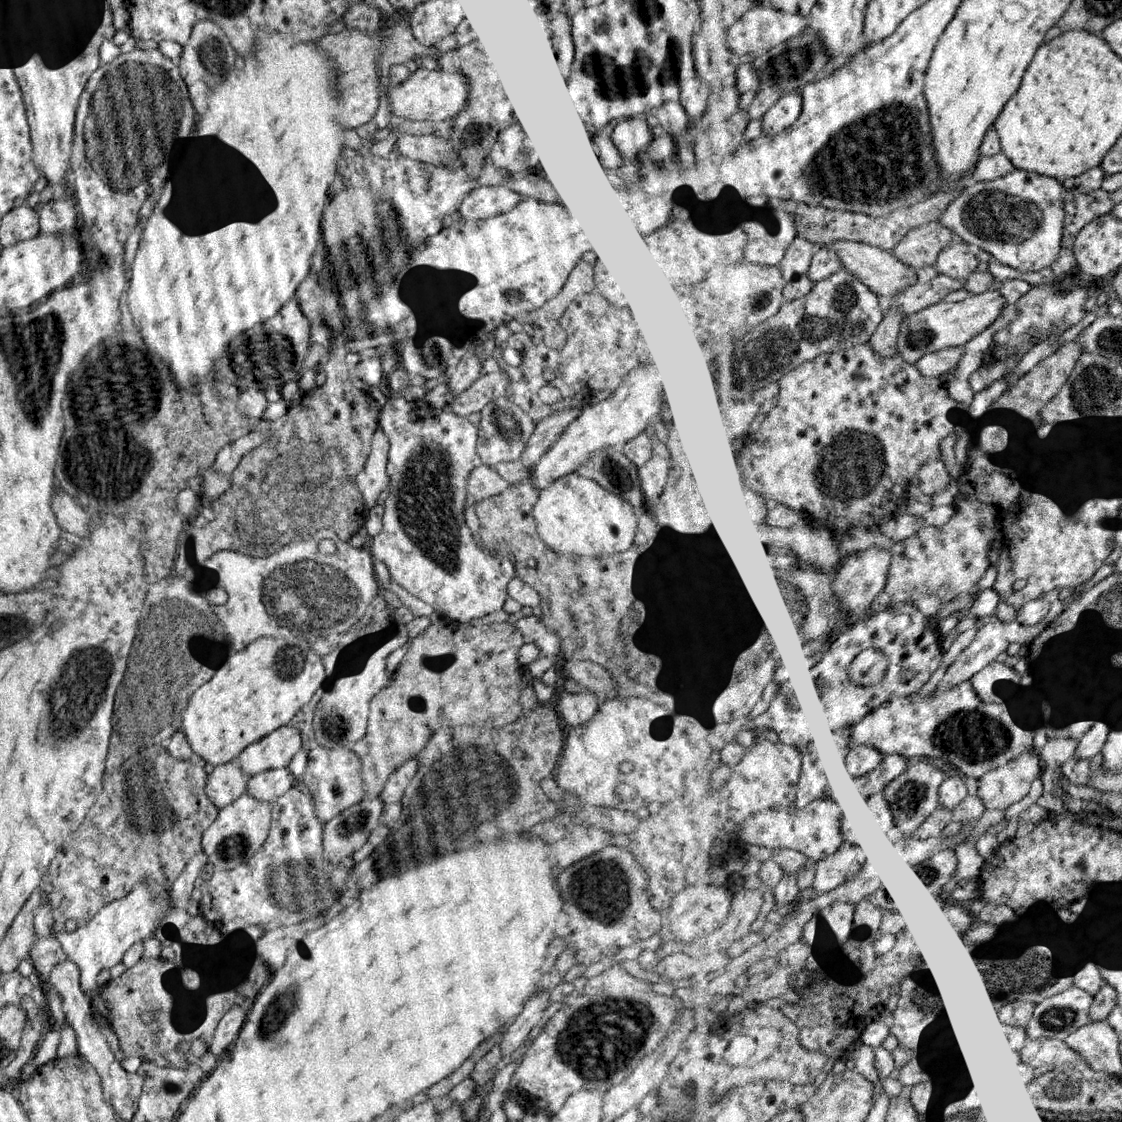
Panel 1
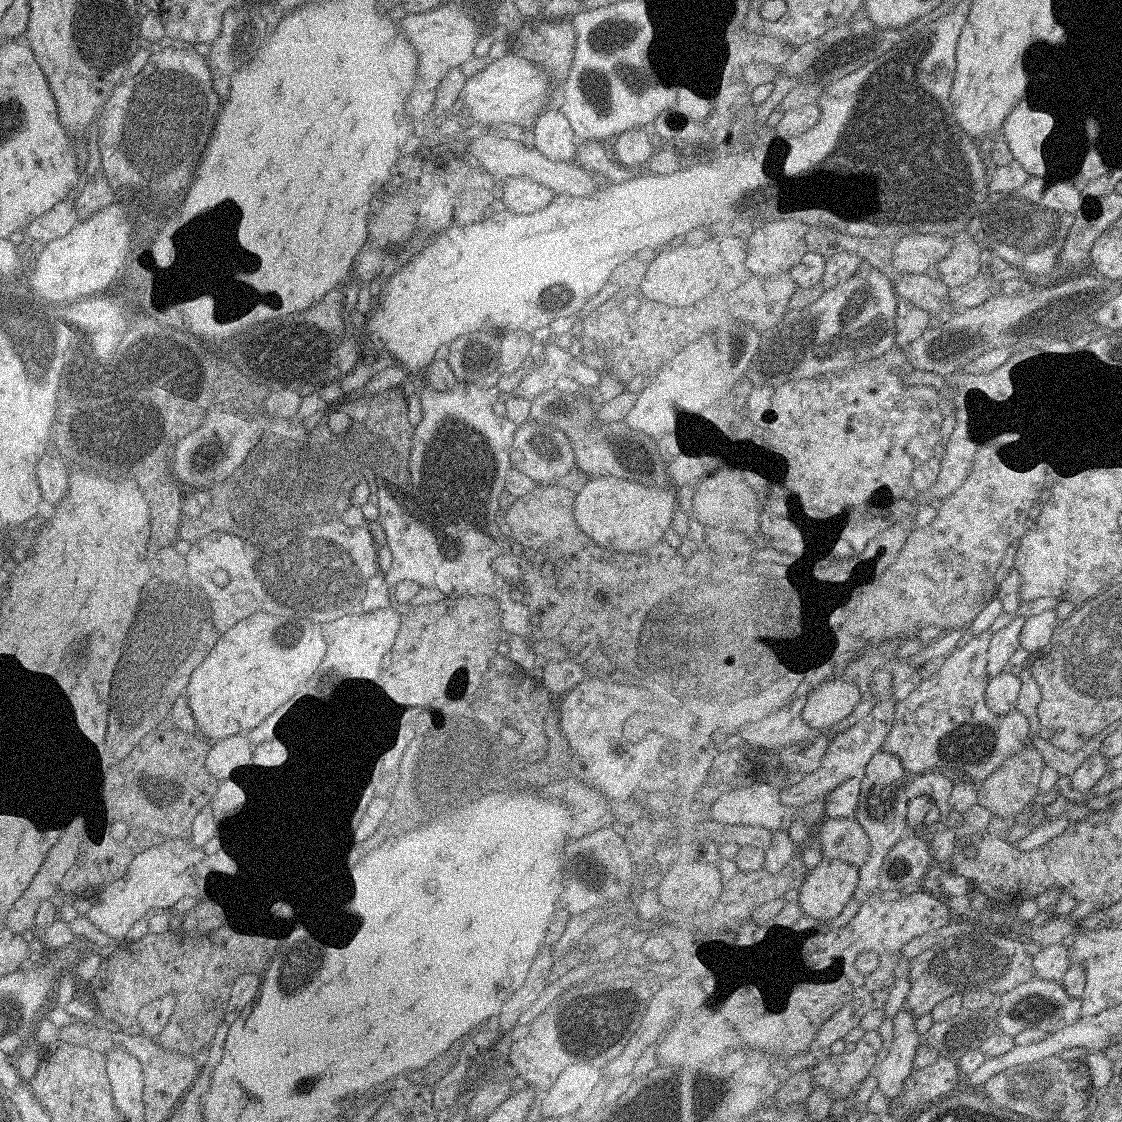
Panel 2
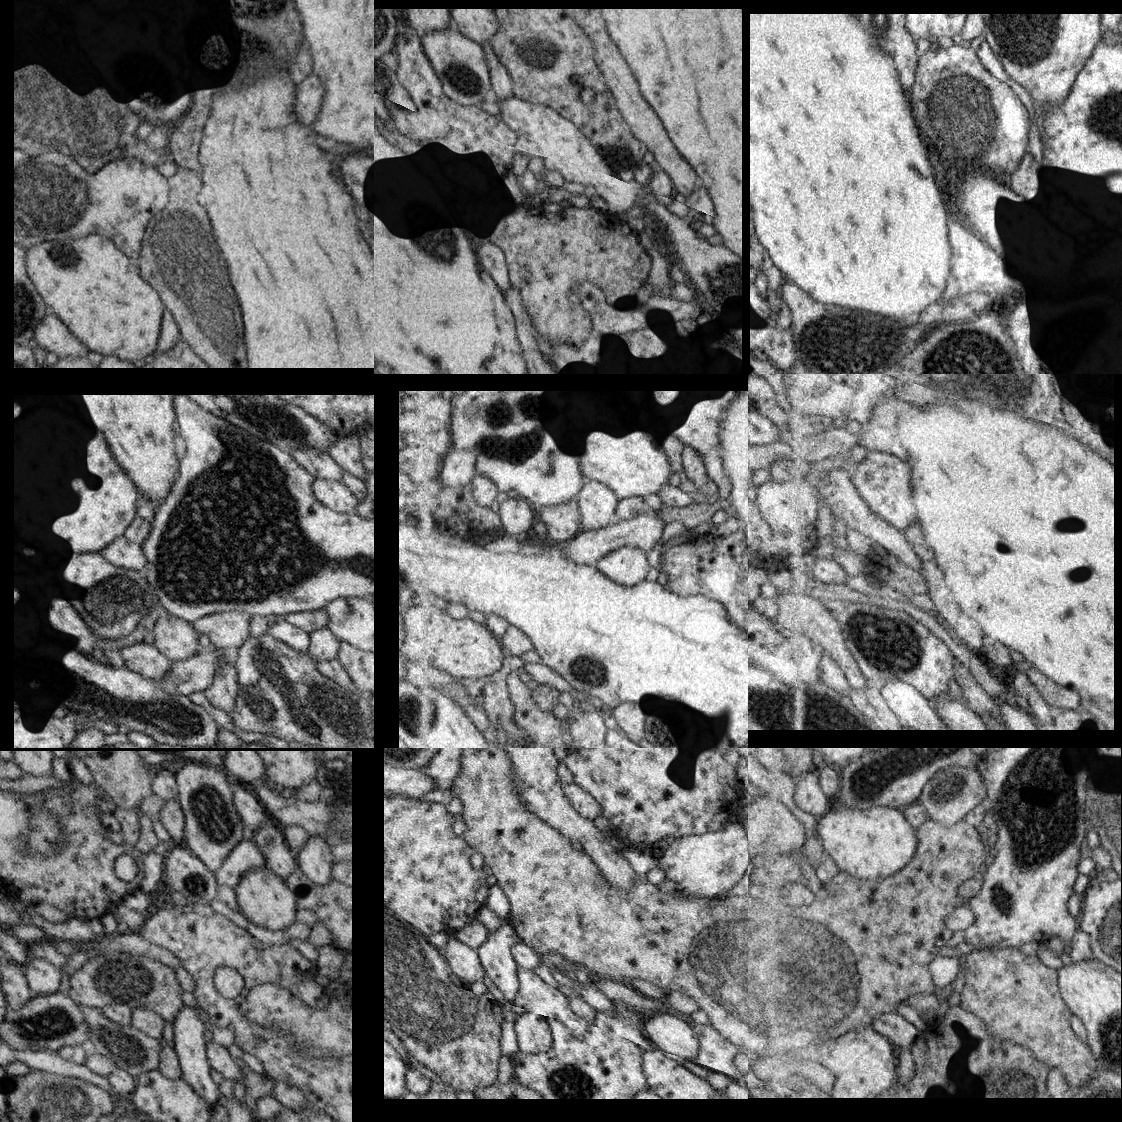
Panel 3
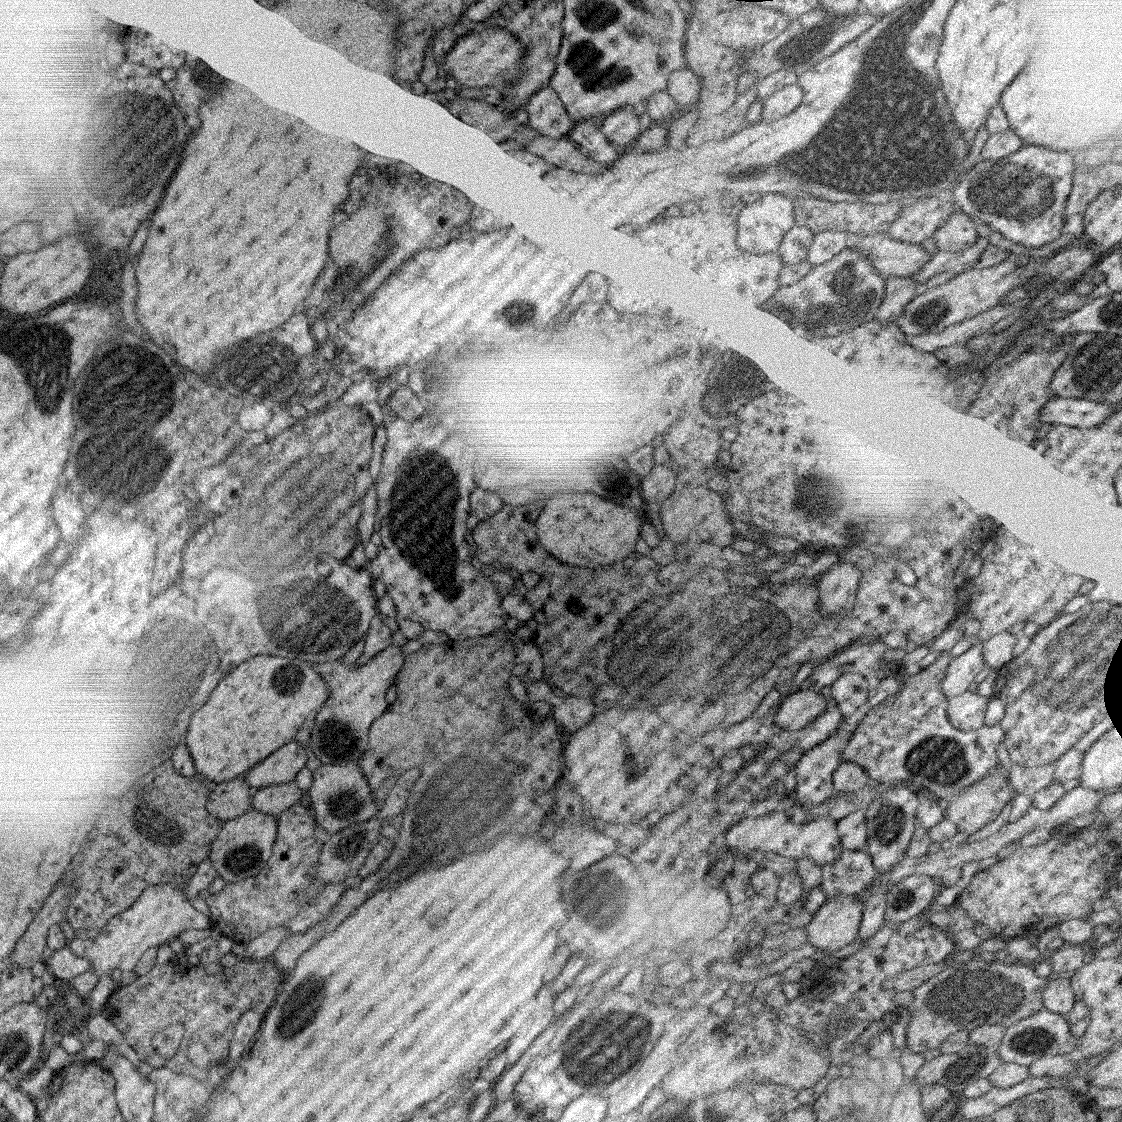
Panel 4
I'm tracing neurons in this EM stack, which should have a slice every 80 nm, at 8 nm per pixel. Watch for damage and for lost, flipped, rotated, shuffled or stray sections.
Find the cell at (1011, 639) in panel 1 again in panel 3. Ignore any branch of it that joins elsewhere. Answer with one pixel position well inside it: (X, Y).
(494, 956)

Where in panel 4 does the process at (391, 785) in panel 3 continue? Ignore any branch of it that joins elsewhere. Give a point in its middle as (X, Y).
(1073, 413)

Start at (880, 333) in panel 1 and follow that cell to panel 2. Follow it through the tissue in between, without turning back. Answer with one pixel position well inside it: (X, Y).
(911, 323)

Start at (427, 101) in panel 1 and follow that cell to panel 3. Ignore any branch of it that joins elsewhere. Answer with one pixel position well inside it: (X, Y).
(622, 458)

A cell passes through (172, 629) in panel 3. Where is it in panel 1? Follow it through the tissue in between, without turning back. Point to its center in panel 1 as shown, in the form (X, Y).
(960, 261)

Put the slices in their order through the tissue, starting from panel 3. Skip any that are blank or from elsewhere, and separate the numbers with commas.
3, 2, 4, 1

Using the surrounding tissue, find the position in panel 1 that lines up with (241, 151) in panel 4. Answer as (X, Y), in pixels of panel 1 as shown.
(240, 128)

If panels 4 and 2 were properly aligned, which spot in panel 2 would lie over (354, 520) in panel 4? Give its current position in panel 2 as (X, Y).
(351, 480)

